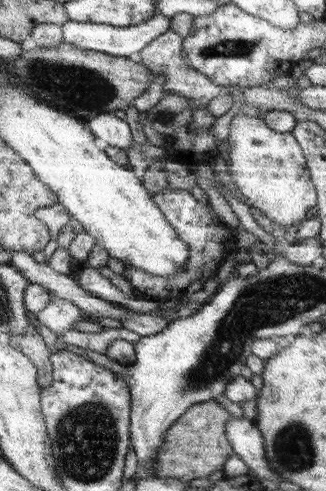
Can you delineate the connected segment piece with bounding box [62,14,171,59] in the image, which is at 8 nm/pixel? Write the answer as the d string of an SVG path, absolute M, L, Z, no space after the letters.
M157 14L147 22L142 22L140 25L130 26L129 28L71 20L62 25L62 28L64 29L64 42L68 42L77 48L102 52L111 56L137 59L140 57L140 52L153 41L157 40L159 36L164 35L170 29L170 26L171 18Z

